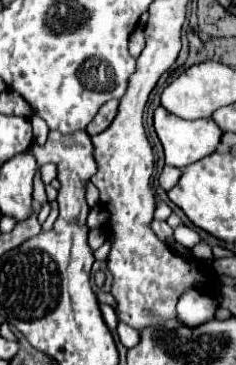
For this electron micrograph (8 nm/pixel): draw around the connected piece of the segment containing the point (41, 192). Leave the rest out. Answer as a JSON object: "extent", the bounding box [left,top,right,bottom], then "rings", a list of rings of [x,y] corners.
{"extent":[33,171,47,213],"rings":[[[41,171],[35,173],[35,191],[33,191],[33,199],[35,199],[35,213],[39,213],[43,201],[47,201],[45,185],[43,185],[43,181],[41,181]]]}

